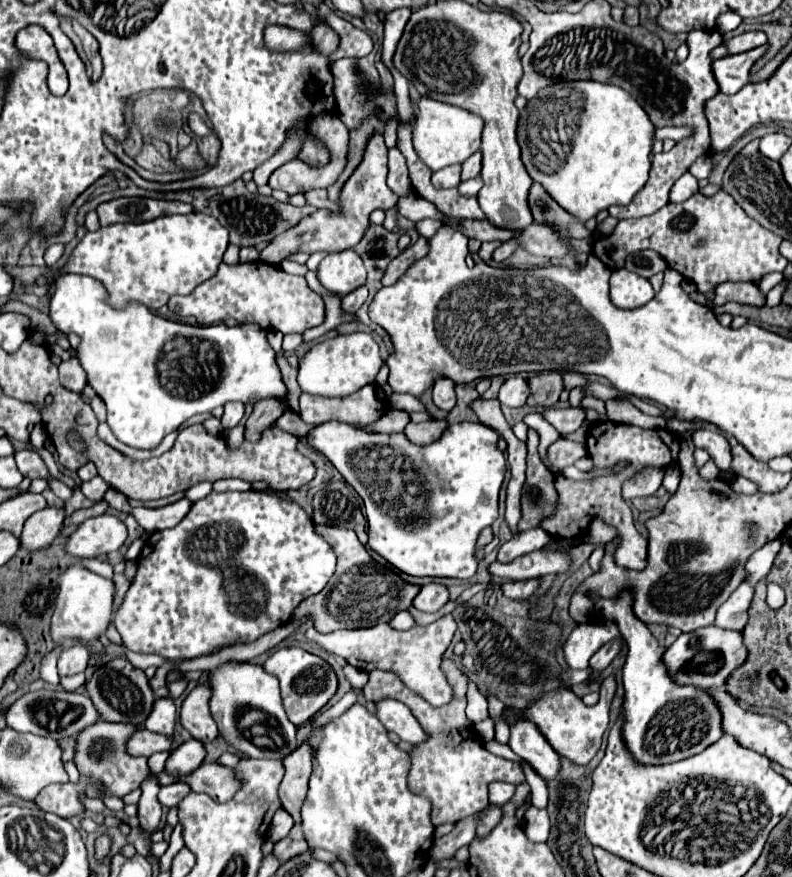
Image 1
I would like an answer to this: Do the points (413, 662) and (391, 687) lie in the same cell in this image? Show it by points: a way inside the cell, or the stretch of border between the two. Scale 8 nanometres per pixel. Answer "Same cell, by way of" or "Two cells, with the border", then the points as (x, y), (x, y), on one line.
Two cells, with the border (369, 672), (380, 670), (389, 671), (397, 675), (397, 678), (400, 678), (406, 687), (427, 699), (428, 703), (434, 707), (444, 706), (452, 701)

